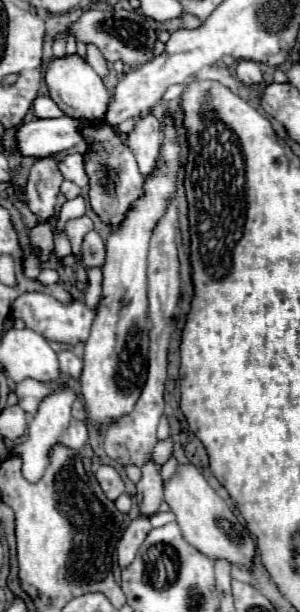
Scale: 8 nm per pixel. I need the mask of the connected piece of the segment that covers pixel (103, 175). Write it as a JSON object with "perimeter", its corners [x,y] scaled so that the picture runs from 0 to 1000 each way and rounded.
{"perimeter":[[[300,199],[267,209],[267,219],[293,235],[293,245],[280,252],[280,278],[300,294],[300,337],[347,366],[387,376],[420,356],[433,337],[480,320],[480,288],[460,278],[447,248],[413,235],[413,225],[387,219],[380,206],[353,199]]]}

